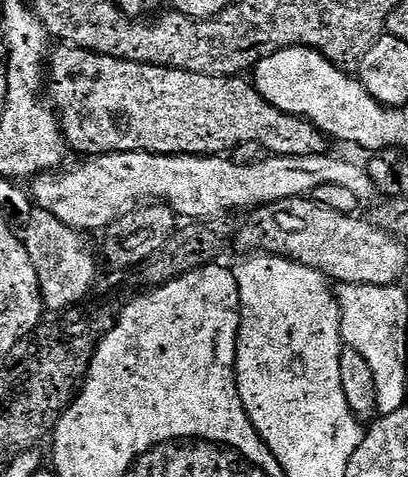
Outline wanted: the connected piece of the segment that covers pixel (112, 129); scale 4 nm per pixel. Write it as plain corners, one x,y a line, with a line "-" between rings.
61,46
52,53
47,64
47,100
61,126
61,132
65,135
66,145
77,152
86,152
86,157
103,156
107,152
146,152
156,156
219,156
222,154
233,154
236,148
244,144
258,144
266,148
269,156
306,156
307,154
326,154
327,137
321,129
305,120
302,116
287,114
281,108
276,108
271,102
259,94
256,84
241,76
208,76
207,74
195,74
178,68
160,68
154,64
140,64
139,62
127,62
119,58
101,56
97,52
88,52
85,48
74,48
72,46

